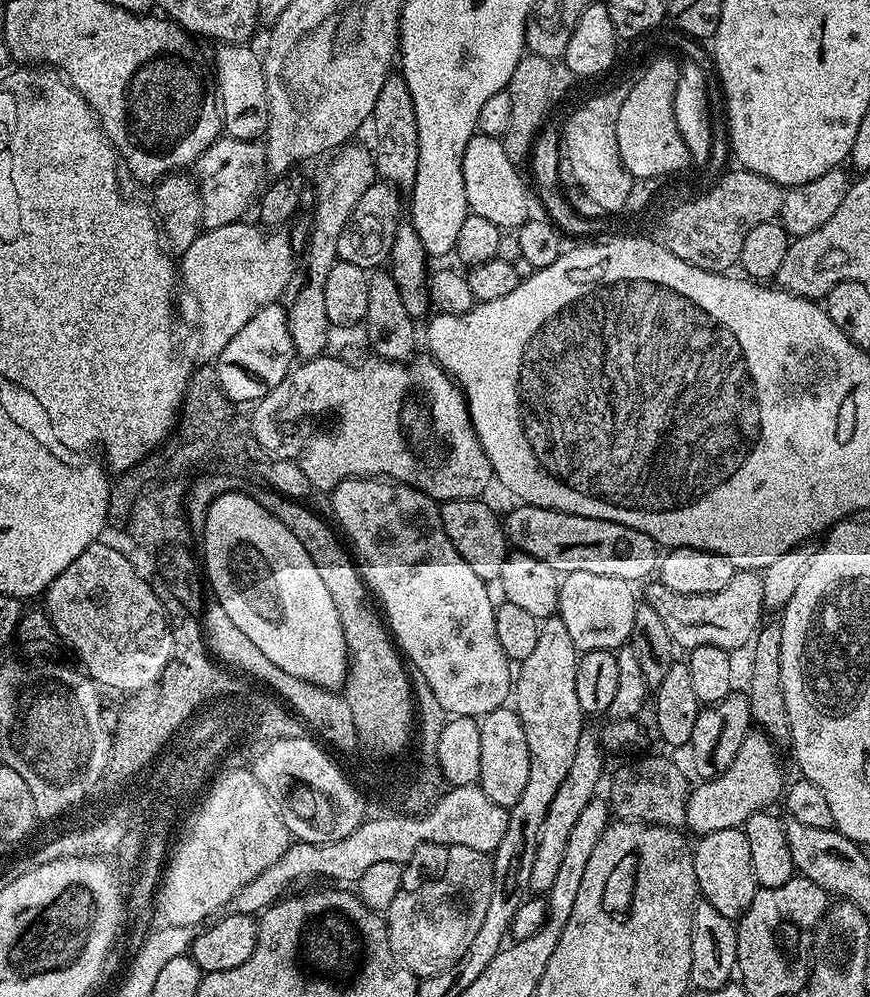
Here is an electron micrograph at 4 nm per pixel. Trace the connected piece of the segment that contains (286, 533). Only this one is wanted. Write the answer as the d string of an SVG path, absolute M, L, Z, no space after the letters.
M230 490L212 508L212 520L204 526L202 554L203 550L202 568L211 595L226 610L230 622L278 670L314 686L344 688L349 659L337 607L318 574L318 566L306 554L306 546L278 517L261 506L255 495Z

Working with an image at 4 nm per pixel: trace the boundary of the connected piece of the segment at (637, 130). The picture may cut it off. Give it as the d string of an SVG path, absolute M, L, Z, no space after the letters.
M666 54L662 62L646 70L644 80L629 95L628 105L620 112L620 130L617 133L618 153L625 169L637 180L661 176L669 178L689 167L686 144L674 120L674 94L678 87L681 65L673 64L673 57Z

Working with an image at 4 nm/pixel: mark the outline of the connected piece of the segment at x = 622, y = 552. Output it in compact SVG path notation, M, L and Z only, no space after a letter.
M521 503L506 516L506 535L509 545L513 549L537 556L550 565L558 574L573 572L574 570L587 570L589 574L606 574L610 578L622 578L629 582L644 582L657 571L658 545L642 530L634 530L625 524L599 520L589 516L575 516L569 512L559 512L553 508L539 508L533 504Z

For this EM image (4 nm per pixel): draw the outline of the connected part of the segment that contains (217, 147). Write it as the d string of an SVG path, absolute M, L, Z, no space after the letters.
M224 134L206 150L202 150L194 165L194 176L200 189L202 202L201 225L205 229L217 228L223 224L234 224L248 207L253 207L265 187L266 165L264 145L255 140L235 140Z

